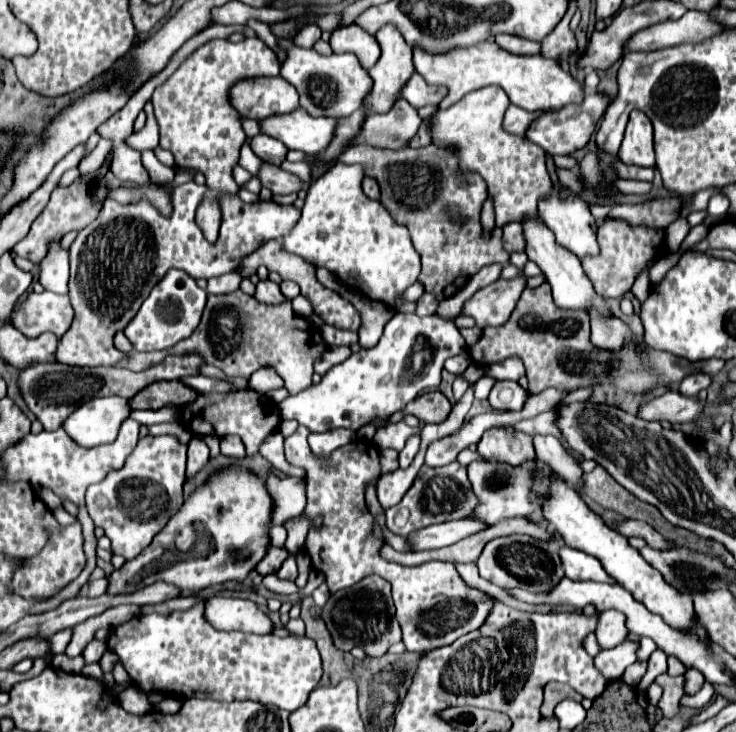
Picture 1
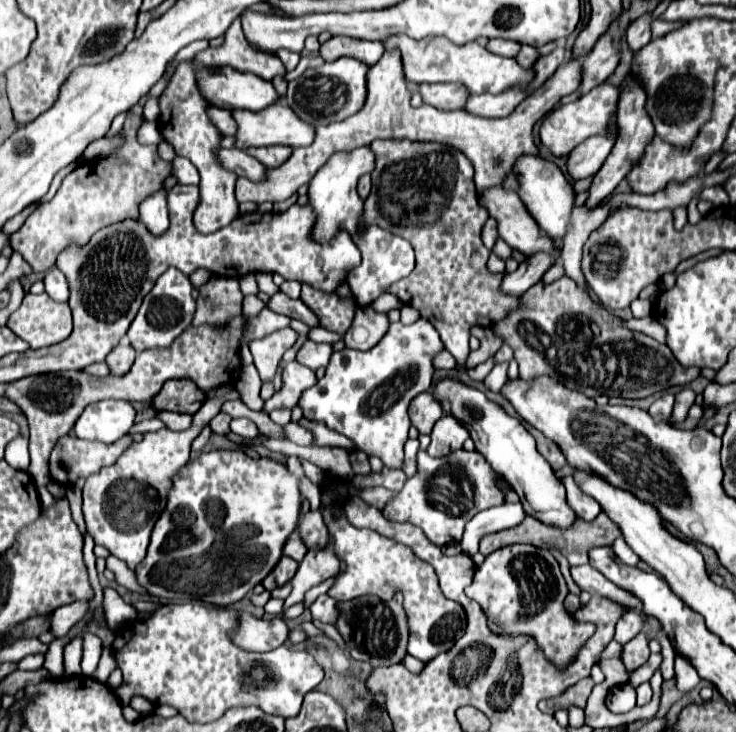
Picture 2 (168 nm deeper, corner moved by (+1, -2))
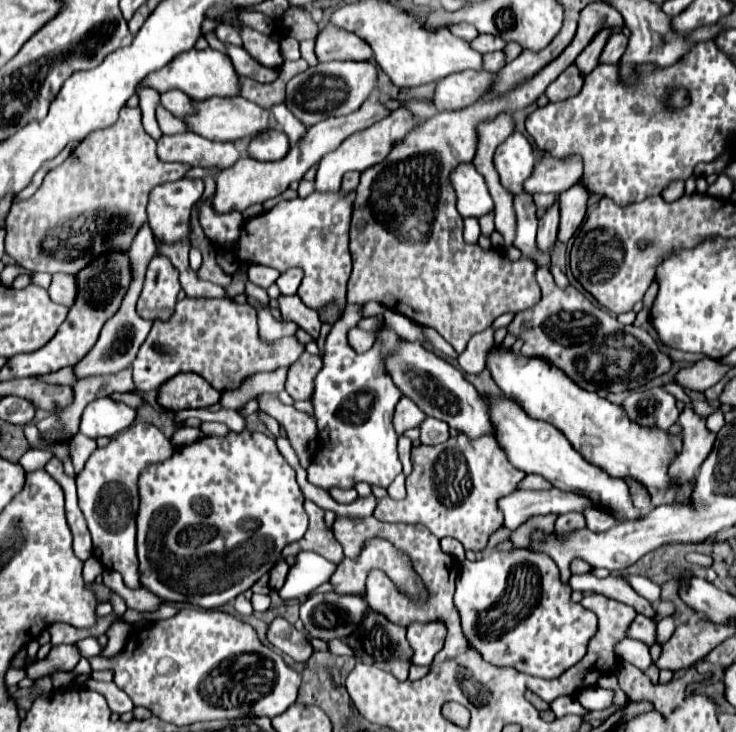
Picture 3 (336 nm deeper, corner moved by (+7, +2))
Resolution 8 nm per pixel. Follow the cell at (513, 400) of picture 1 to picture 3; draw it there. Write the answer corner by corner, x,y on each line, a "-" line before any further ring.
495,347
489,353
489,357
487,357
487,369
491,371
495,383
499,385
499,389
503,391
505,397
513,399
533,419
539,419
539,421
555,425
561,433
565,433
569,443
589,463
601,467
611,477
617,477
617,479
631,477
633,481
641,483
649,491
649,495
651,495
651,501
653,501
651,507
653,509
659,507
659,505
691,505
691,493
695,489
695,481
677,483
669,475
671,463
681,453
681,435
671,435
671,433
667,433
663,429
645,427
645,425
635,423
621,405
615,405
615,403
611,403
607,399
601,399
597,393
581,391
581,387
577,387
563,371
557,371
557,367
553,367
551,363
545,363
543,359
525,359
523,355
513,355
509,349
499,351

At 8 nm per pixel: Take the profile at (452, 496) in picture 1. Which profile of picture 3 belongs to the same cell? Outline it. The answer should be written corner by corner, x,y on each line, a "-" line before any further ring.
461,433
459,437
449,439
447,443
441,443
437,447
429,447
429,445
413,447
411,461
413,461
413,473
407,477
405,499
395,501
391,497
383,497
377,501
373,515
379,521
387,521
387,523
419,523
425,525
439,539
455,537
463,543
465,549
483,551
491,531
497,531
503,525
503,515
501,511
497,511
497,501
513,493
517,483
525,477
525,473
511,465
505,451
495,445
495,439
473,441
473,439
465,439
465,435

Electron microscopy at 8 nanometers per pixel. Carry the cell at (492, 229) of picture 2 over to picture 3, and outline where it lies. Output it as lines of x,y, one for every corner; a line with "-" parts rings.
465,219
465,241
467,243
477,243
481,231
479,231
479,221
477,219

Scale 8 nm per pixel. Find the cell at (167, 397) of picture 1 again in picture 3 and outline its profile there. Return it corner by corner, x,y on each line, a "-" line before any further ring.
179,373
159,387
157,401
169,411
201,409
219,403
221,393
195,373

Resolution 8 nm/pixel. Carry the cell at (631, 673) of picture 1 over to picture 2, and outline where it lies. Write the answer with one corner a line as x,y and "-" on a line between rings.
651,655
649,661
647,661
643,667
639,667
639,669
635,669
635,671
631,673
629,683
631,683
633,687
639,687
641,683
647,683
647,681
653,677
653,673
659,669
661,661
663,661
661,655

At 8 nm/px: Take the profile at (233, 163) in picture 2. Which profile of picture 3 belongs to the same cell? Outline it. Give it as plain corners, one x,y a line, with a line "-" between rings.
195,133
163,135
157,141
161,161
177,161
189,167
227,169
239,161
239,151
233,143
215,143

